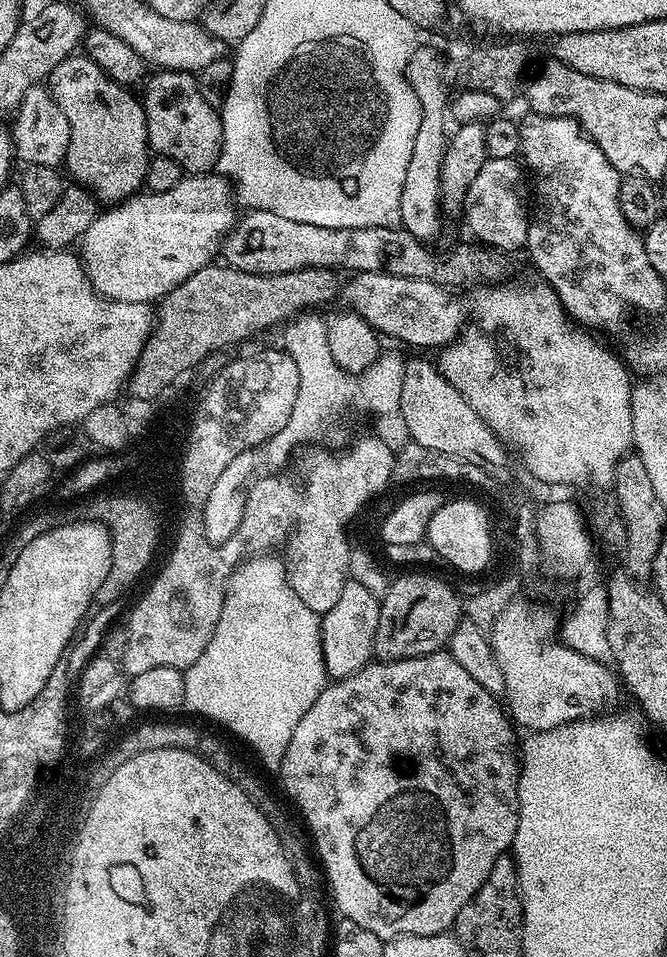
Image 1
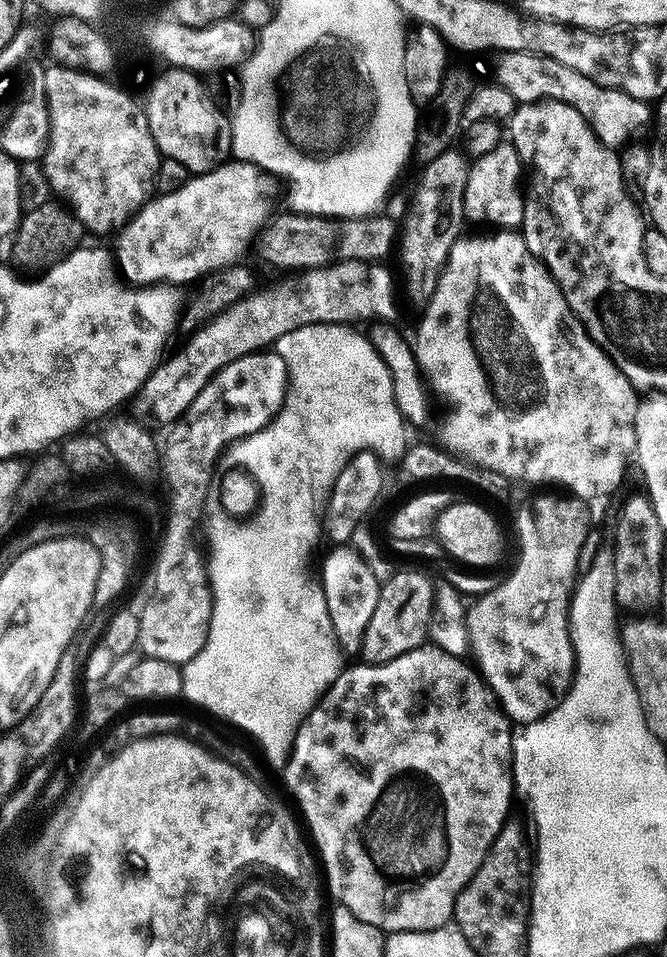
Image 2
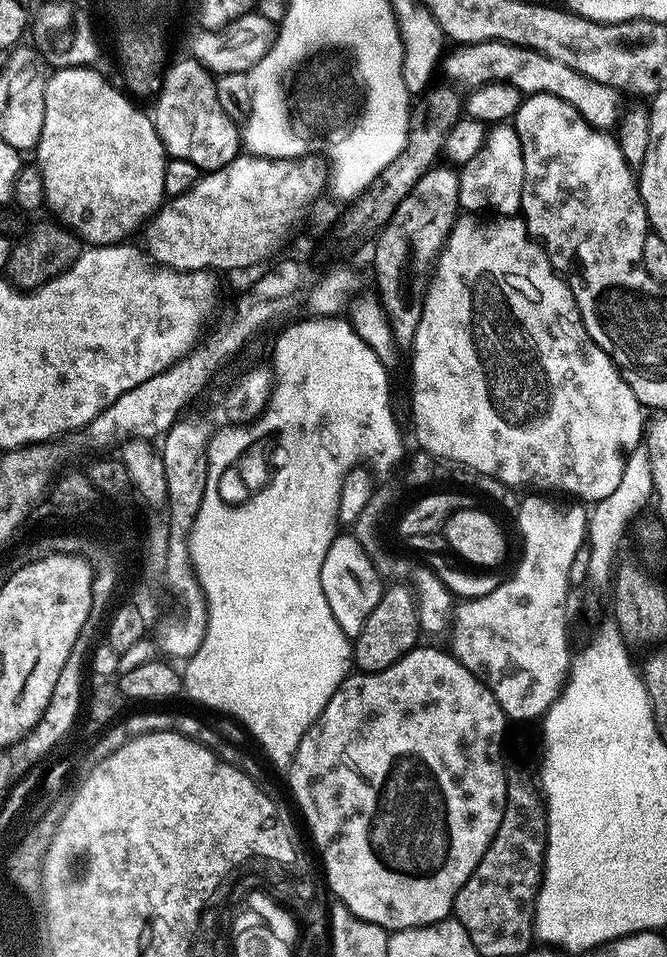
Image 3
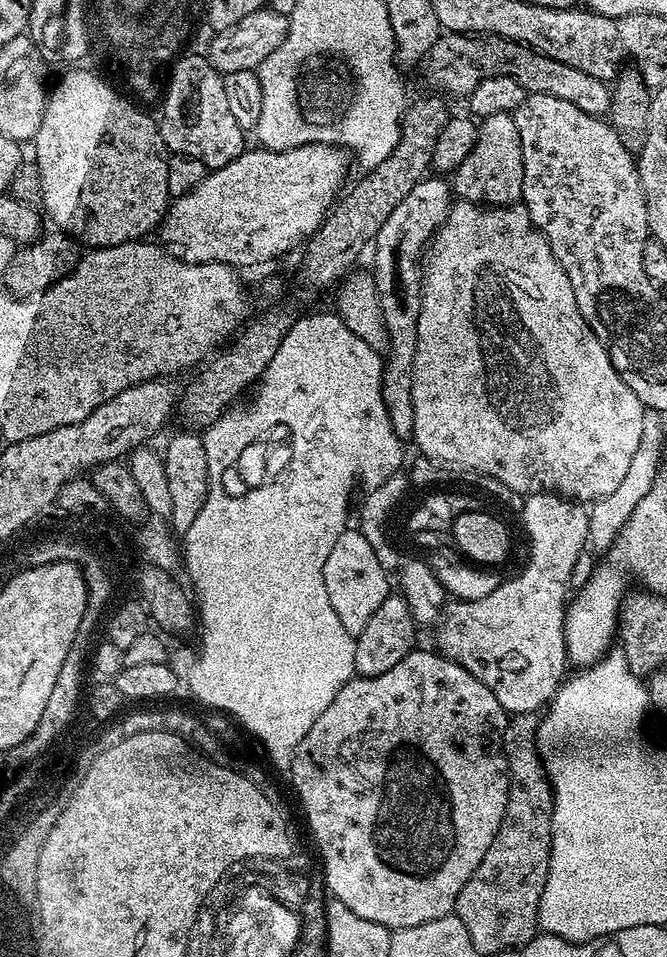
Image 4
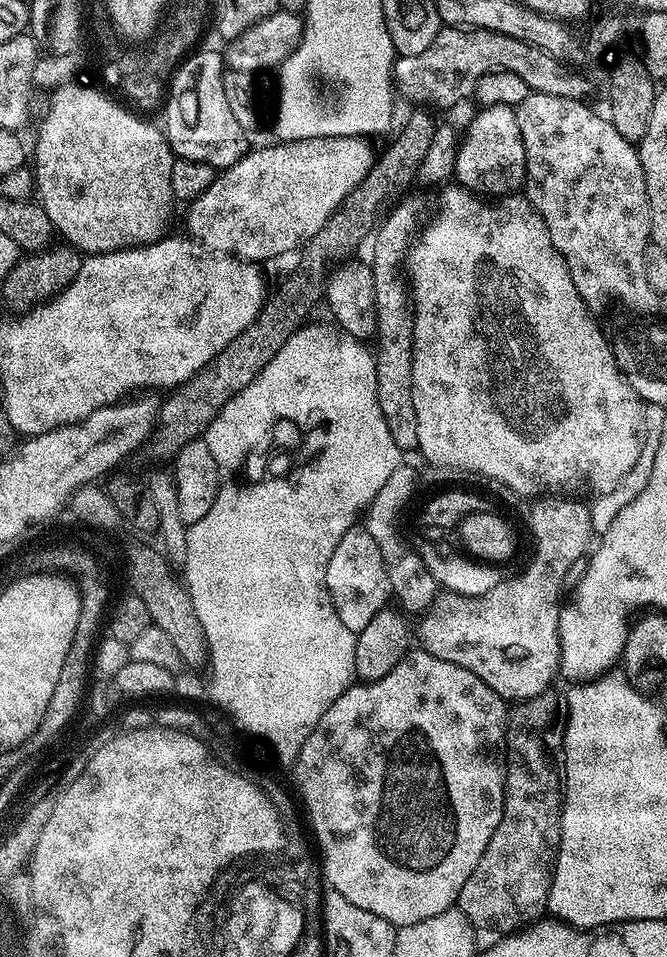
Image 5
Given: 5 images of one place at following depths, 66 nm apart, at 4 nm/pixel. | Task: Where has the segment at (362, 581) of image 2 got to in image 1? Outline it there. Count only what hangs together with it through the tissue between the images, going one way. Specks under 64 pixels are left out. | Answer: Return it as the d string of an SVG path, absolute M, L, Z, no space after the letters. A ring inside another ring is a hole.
M350 580L345 583L330 611L321 617L321 644L325 673L334 680L352 676L367 665L374 656L372 646L374 632L380 613L379 599L360 583Z

